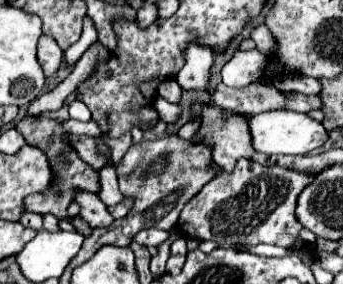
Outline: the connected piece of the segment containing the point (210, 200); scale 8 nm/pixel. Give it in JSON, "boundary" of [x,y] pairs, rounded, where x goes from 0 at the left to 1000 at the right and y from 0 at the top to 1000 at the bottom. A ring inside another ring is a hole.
{"boundary":[[[714,556],[691,563],[673,606],[638,577],[627,585],[627,627],[609,634],[528,739],[522,782],[510,796],[522,824],[586,852],[615,845],[633,859],[668,845],[691,866],[802,859],[848,873],[872,845],[883,796],[860,761],[866,690],[918,634],[924,613],[813,585],[767,585]]]}

